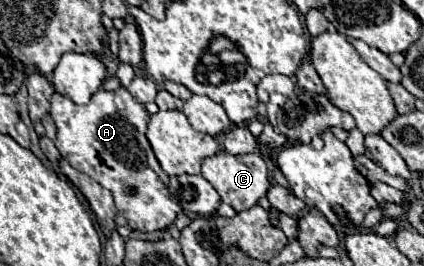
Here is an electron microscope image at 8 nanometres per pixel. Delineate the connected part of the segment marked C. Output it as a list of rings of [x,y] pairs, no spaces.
[[[219,151],[213,157],[207,157],[203,161],[201,175],[217,189],[219,197],[223,203],[231,205],[235,211],[245,211],[257,205],[257,201],[267,195],[271,181],[269,181],[269,171],[259,153],[247,153],[247,155],[231,155],[227,151]]]

